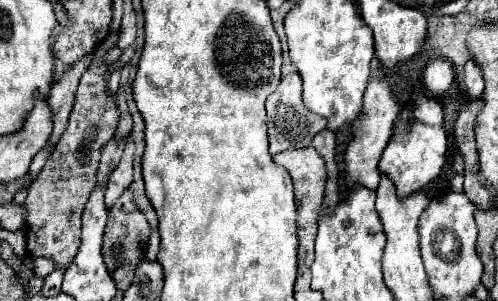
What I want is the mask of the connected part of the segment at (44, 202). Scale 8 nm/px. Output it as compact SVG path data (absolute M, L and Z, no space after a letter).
M118 33L106 37L102 41L100 51L96 51L92 67L84 71L76 91L76 101L68 127L56 143L40 175L28 187L28 195L24 201L28 221L28 255L50 257L56 263L56 267L68 267L68 263L72 263L80 247L80 217L86 207L86 201L90 199L90 193L96 187L96 171L100 165L102 147L114 137L118 125L120 111L116 107L116 99L106 95L106 65L102 61L104 53L116 47L116 39Z

